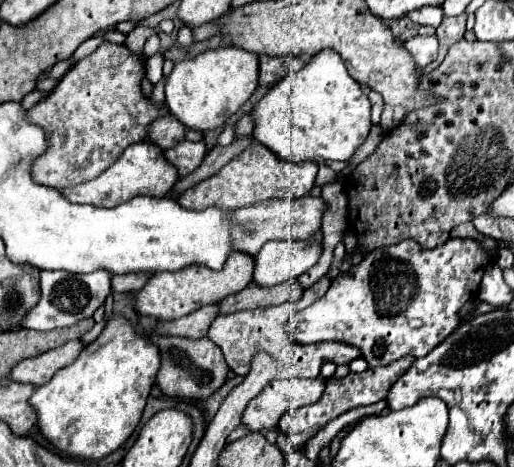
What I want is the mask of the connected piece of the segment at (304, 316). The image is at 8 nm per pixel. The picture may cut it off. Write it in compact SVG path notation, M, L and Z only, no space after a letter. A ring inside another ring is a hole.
M451 237L431 251L423 251L409 239L391 247L383 247L379 251L371 251L371 255L367 255L349 273L333 279L329 291L319 301L295 313L289 321L289 333L297 343L303 345L321 341L339 341L353 345L361 351L361 357L369 363L369 367L385 367L407 355L427 355L427 351L435 349L459 327L459 311L471 299L471 293L477 293L483 275L481 267L487 267L491 261L493 259L477 241L461 237Z

